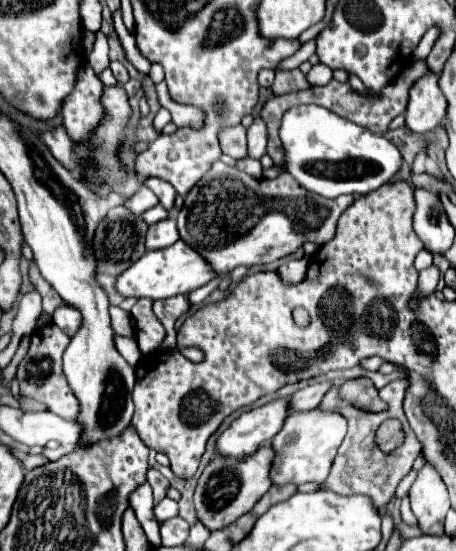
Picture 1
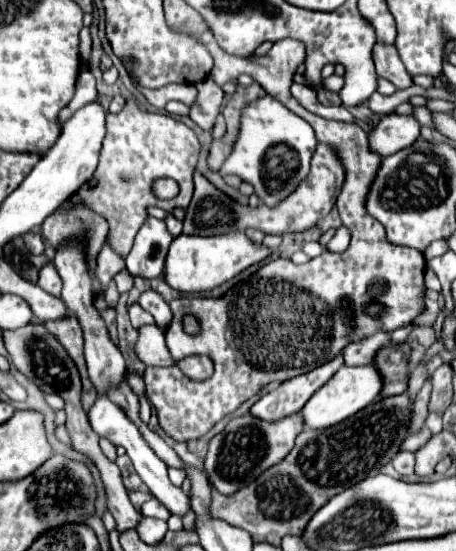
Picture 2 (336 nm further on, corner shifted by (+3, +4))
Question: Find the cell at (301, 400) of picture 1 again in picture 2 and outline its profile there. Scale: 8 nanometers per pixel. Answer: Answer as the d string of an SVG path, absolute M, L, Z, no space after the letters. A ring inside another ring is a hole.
M376 332L376 336L368 336L368 340L358 340L356 344L348 344L344 348L344 362L346 364L370 364L376 356L376 352L390 344L390 332Z

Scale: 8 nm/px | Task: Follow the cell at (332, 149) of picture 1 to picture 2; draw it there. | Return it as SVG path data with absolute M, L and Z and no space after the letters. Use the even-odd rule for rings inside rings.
M266 94L250 102L242 110L238 140L234 142L232 152L224 160L220 174L234 174L242 182L248 182L250 186L254 186L254 194L258 196L258 200L264 206L274 208L286 196L290 196L298 188L298 184L308 176L314 148L316 136L312 132L312 126L294 112L290 112L274 96Z

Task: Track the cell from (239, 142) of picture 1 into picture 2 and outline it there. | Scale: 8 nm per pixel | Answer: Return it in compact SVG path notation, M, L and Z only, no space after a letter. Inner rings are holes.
M210 78L198 82L196 90L198 90L198 96L196 96L196 102L190 106L190 118L202 130L212 130L212 126L216 122L216 116L220 114L220 104L222 104L224 92Z

